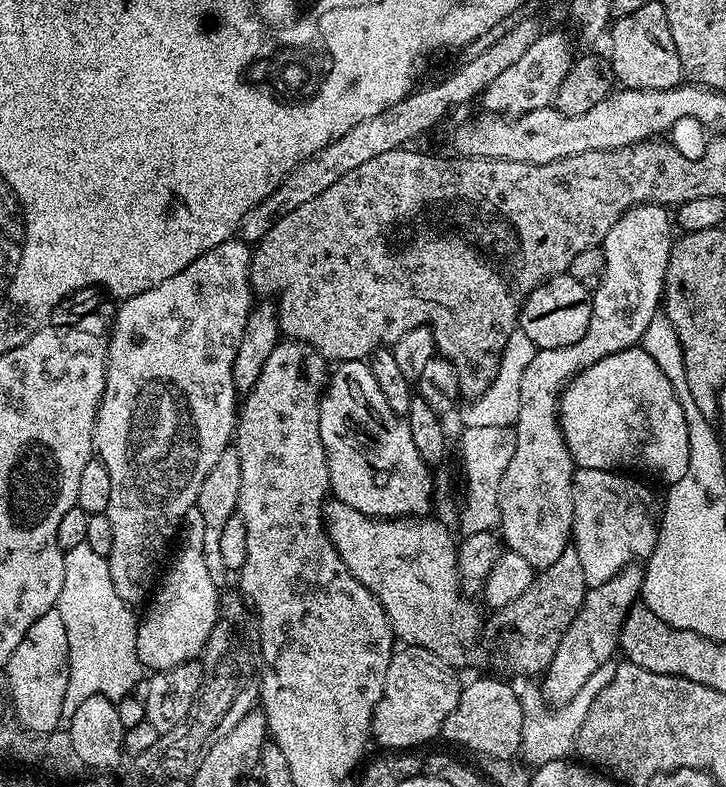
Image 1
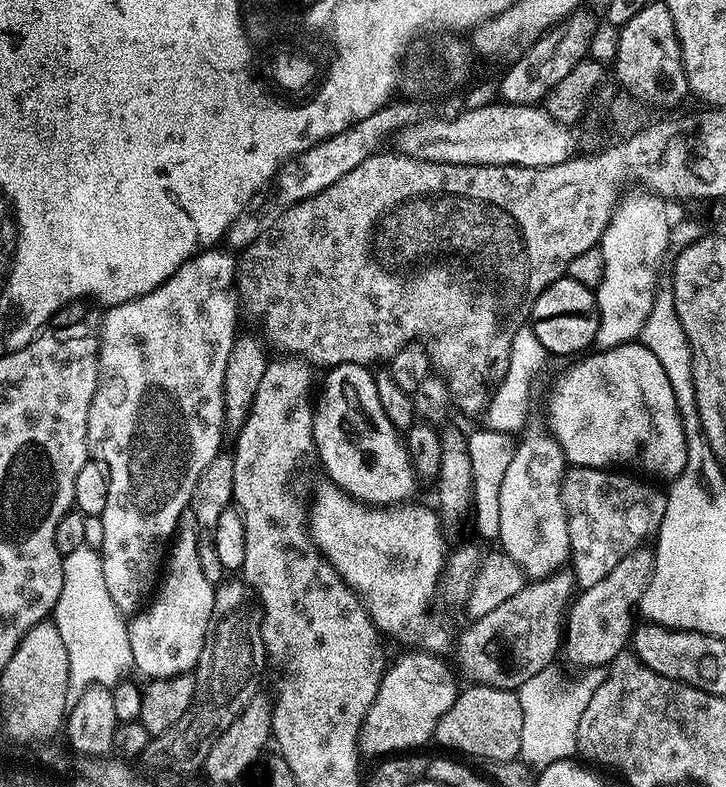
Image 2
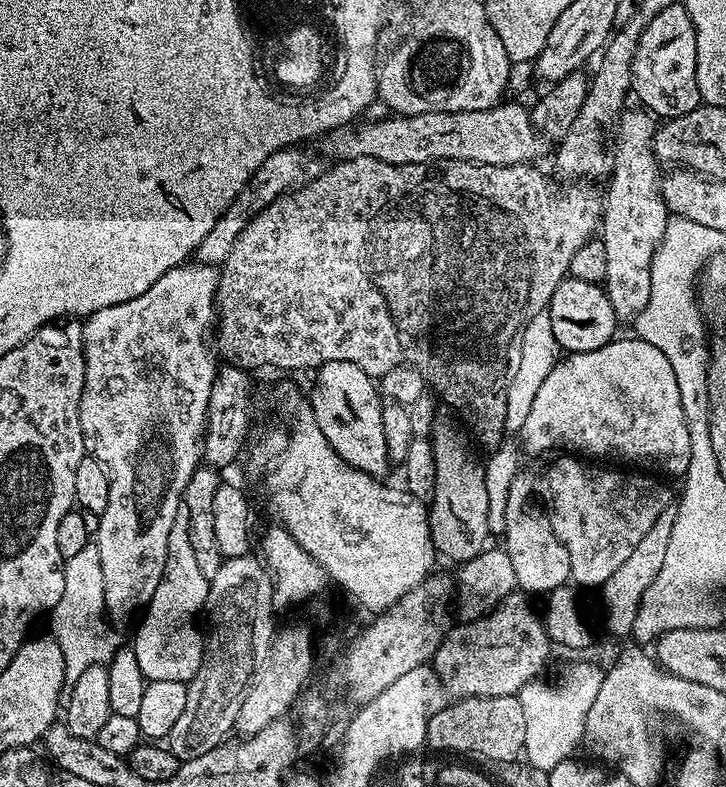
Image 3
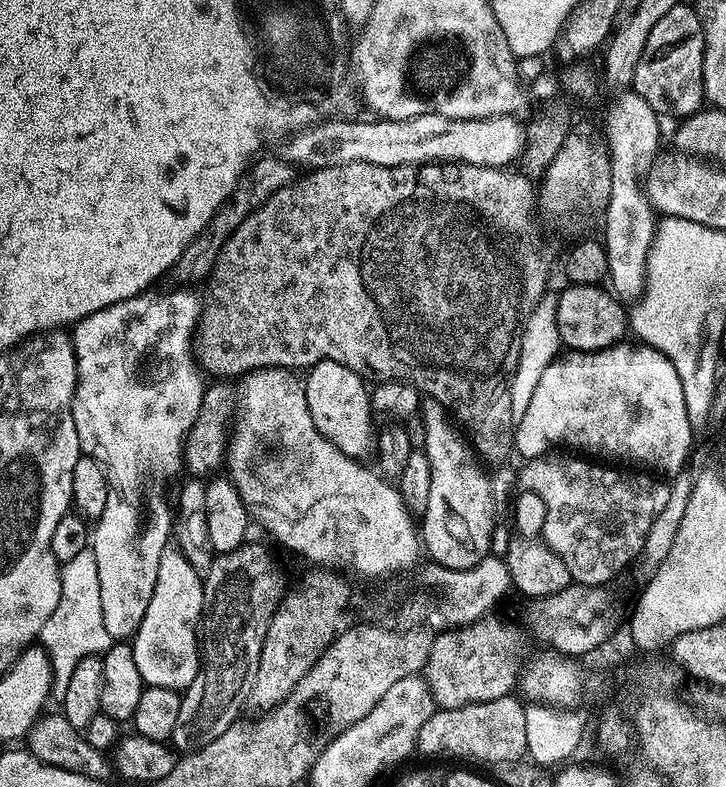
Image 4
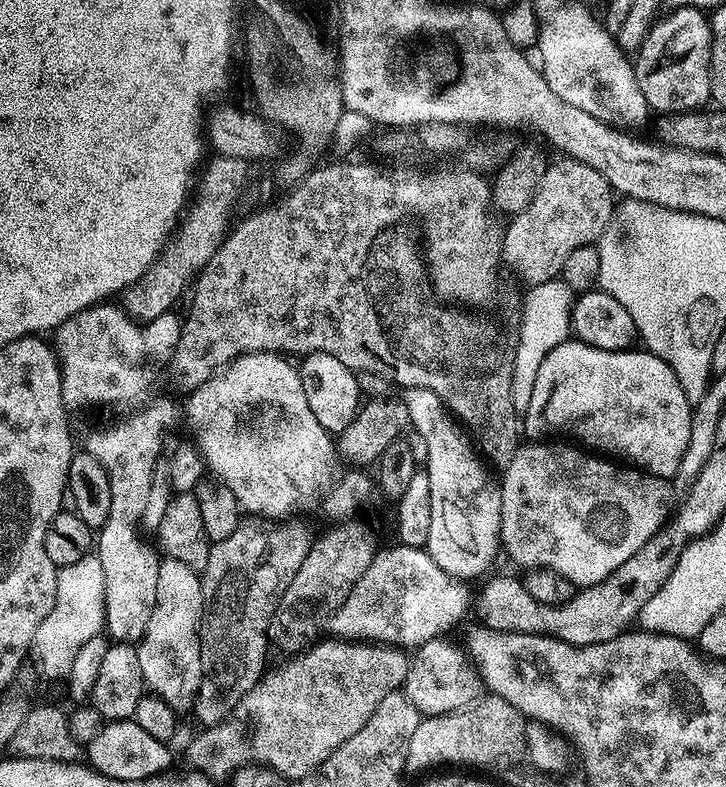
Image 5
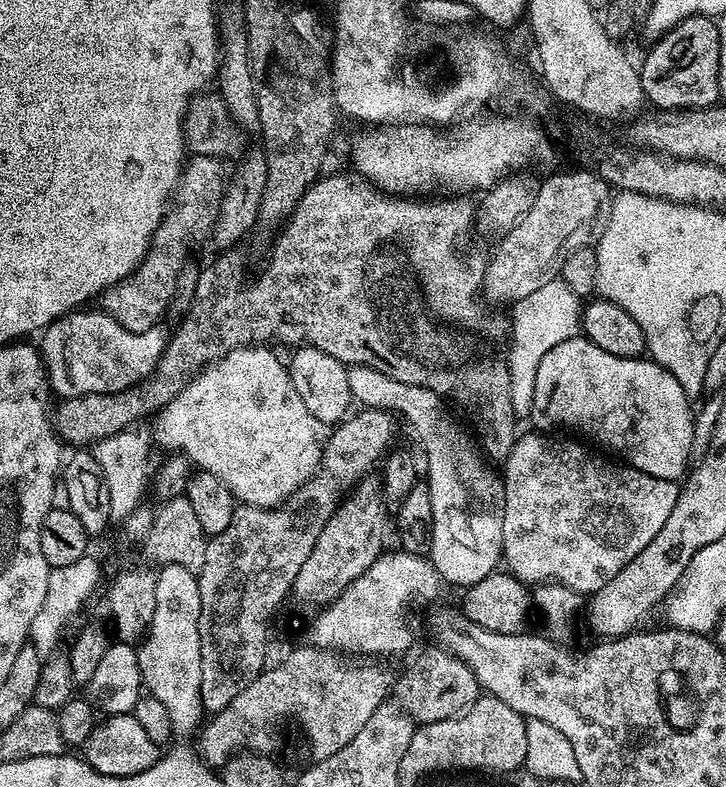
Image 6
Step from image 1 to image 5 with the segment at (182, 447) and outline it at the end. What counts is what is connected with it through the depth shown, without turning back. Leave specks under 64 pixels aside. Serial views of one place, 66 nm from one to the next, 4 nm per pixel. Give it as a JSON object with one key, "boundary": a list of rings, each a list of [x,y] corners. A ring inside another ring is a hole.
{"boundary":[[[101,302],[75,312],[55,329],[54,347],[60,358],[62,398],[69,413],[83,408],[108,408],[111,404],[132,404],[144,400],[148,391],[171,365],[178,346],[181,317],[175,311],[141,322],[131,320],[112,302]],[[160,396],[157,400],[118,417],[113,424],[90,433],[82,444],[83,451],[102,462],[110,478],[110,518],[106,518],[106,522],[98,530],[98,555],[104,575],[104,632],[109,641],[118,644],[136,644],[142,634],[146,634],[150,614],[154,614],[154,602],[158,598],[158,566],[162,556],[155,547],[152,549],[140,537],[140,519],[152,500],[152,475],[156,472],[156,459],[164,448],[164,435],[175,424],[175,402],[168,396]]]}

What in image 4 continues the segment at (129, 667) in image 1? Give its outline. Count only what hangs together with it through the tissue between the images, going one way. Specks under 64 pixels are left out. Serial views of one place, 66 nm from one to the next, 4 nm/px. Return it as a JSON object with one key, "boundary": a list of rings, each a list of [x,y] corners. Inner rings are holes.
{"boundary":[[[91,547],[82,550],[70,562],[62,565],[60,570],[60,597],[54,614],[46,618],[38,637],[39,647],[50,658],[52,667],[52,691],[50,700],[53,705],[63,705],[66,698],[66,686],[74,675],[74,666],[82,658],[103,654],[112,647],[110,634],[106,634],[106,625],[102,622],[102,593],[98,590],[98,562]]]}

